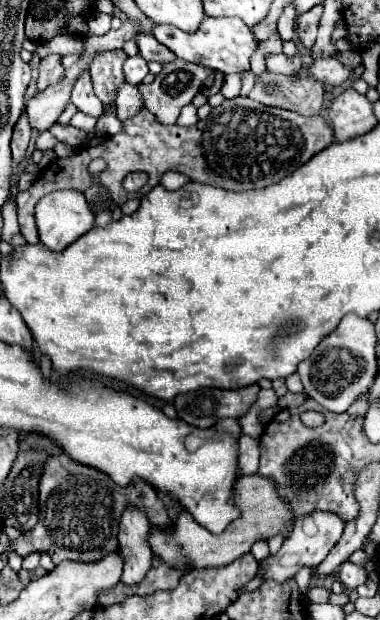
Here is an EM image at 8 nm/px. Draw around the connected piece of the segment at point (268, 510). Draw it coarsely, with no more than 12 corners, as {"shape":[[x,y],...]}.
{"shape":[[242,476],[242,516],[222,534],[186,510],[152,530],[164,562],[226,566],[258,540],[286,536],[296,516],[274,478]]}

